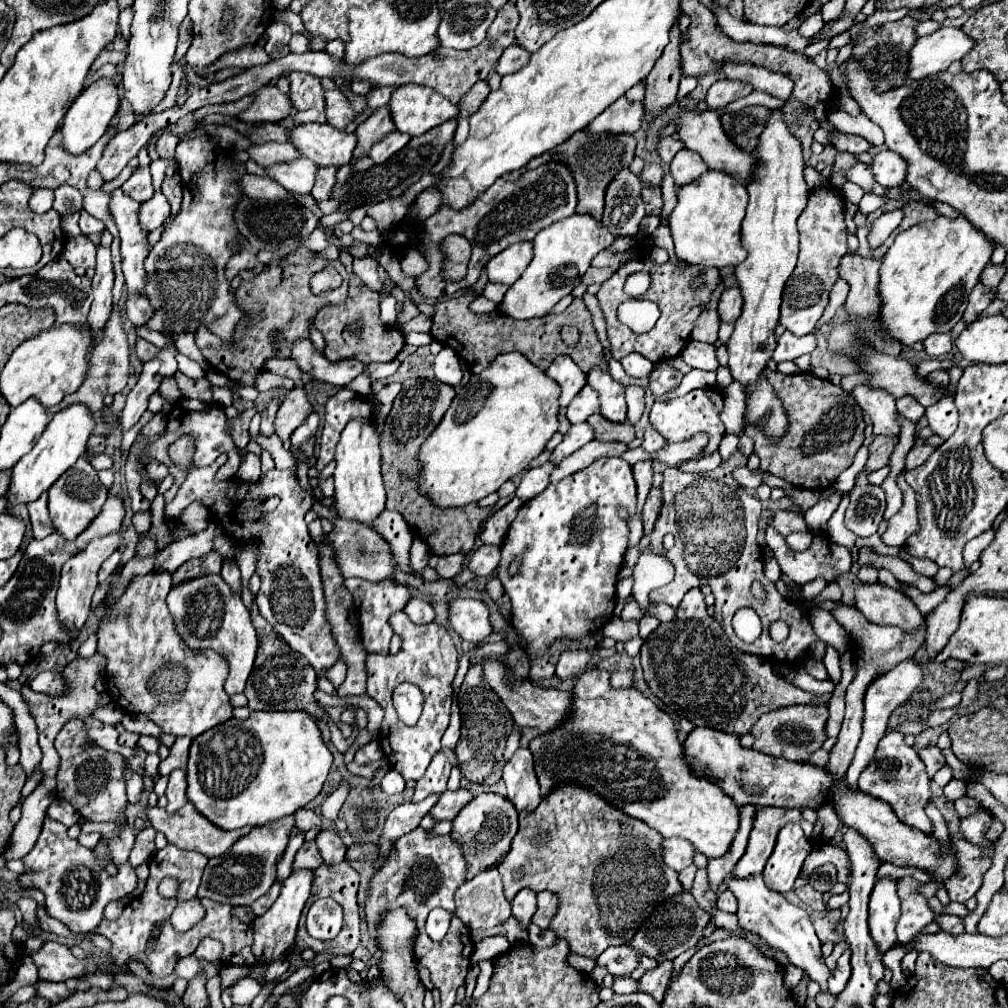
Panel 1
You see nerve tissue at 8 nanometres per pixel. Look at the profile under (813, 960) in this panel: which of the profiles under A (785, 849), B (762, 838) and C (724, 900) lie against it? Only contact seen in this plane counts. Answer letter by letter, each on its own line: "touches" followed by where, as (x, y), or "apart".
A: touches (768, 887)
B: touches (744, 878)
C: touches (735, 897)

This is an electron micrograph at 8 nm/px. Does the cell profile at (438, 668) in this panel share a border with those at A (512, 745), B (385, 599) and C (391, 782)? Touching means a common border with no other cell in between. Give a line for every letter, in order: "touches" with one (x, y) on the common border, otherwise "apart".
A: apart
B: touches (389, 622)
C: touches (399, 773)

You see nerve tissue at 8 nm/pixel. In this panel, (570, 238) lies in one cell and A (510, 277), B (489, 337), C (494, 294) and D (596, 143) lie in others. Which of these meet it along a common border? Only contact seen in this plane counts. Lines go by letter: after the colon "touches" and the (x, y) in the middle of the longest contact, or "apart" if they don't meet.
A: touches (526, 267)
B: touches (521, 319)
C: touches (504, 294)
D: touches (589, 215)

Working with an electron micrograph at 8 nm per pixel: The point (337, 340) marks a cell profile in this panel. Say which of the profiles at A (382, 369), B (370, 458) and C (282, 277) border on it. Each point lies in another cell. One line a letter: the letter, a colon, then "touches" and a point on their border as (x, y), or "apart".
A: touches (381, 361)
B: apart
C: touches (347, 290)

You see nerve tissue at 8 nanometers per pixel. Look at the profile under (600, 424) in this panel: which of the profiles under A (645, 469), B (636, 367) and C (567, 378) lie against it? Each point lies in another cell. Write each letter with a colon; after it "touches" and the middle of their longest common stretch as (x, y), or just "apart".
A: apart
B: apart
C: apart

